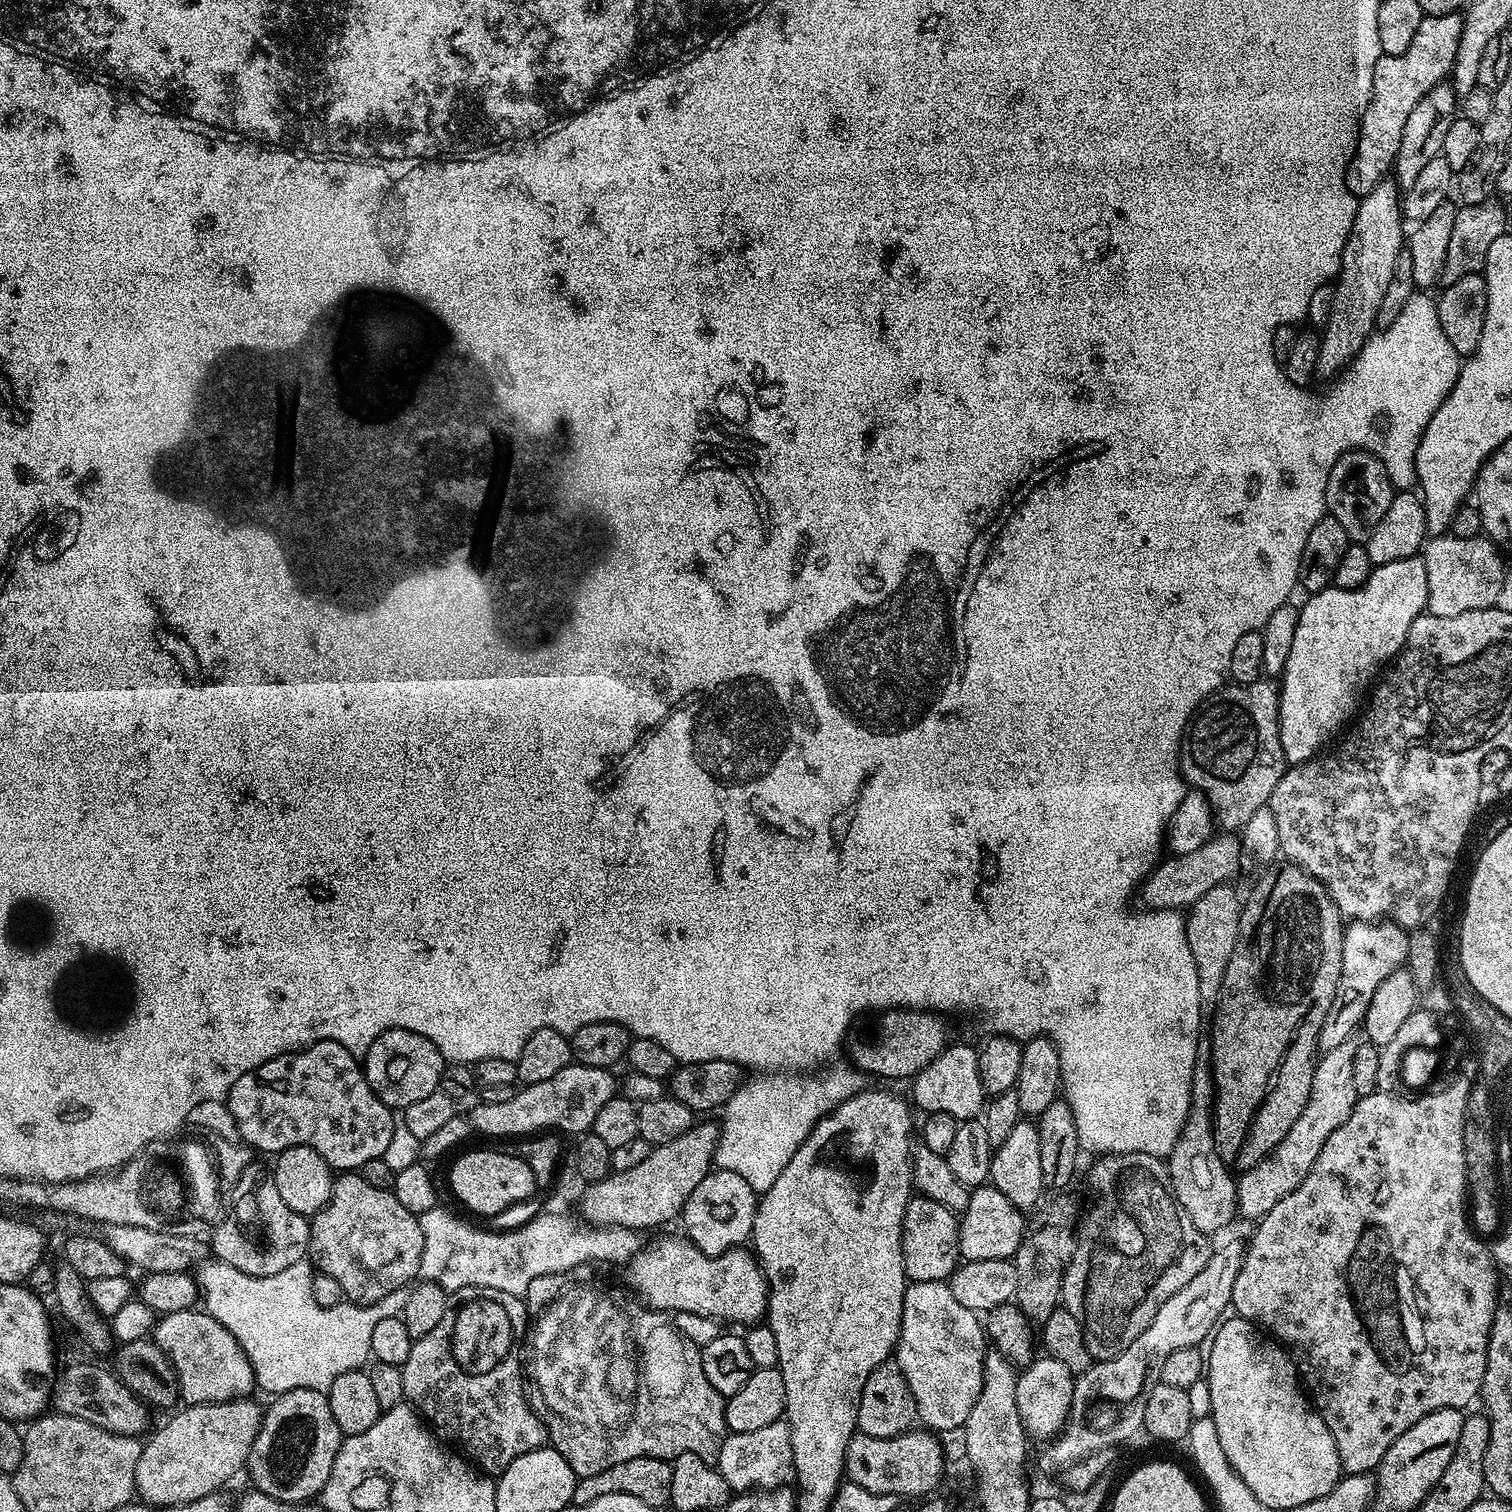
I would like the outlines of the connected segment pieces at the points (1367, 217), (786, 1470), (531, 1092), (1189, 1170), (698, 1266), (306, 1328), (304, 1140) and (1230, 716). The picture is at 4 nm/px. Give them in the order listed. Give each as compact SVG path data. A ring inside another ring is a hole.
M1386 178L1370 194L1366 194L1361 200L1352 232L1348 235L1348 241L1342 254L1340 263L1340 275L1334 281L1334 306L1330 306L1330 318L1322 326L1320 336L1320 349L1318 350L1318 362L1316 363L1316 376L1339 377L1340 373L1355 360L1362 346L1368 341L1368 337L1377 331L1376 319L1382 306L1382 298L1386 298L1386 290L1390 290L1390 282L1394 278L1394 266L1398 262L1402 249L1406 244L1406 227L1402 219L1402 192L1395 179Z
M787 1419L775 1420L770 1422L770 1426L750 1430L747 1434L733 1432L725 1435L720 1447L718 1467L722 1478L726 1478L729 1489L736 1494L785 1487L794 1476Z
M570 1063L558 1070L554 1078L546 1078L546 1082L521 1087L514 1094L514 1098L507 1102L477 1103L477 1108L470 1112L472 1127L484 1136L516 1136L515 1138L531 1137L545 1130L587 1133L594 1118L598 1118L598 1110L602 1110L602 1106L606 1106L606 1102L610 1102L617 1095L618 1080L612 1075L606 1068Z
M1202 1034L1198 1038L1198 1050L1192 1075L1192 1105L1188 1120L1174 1150L1166 1158L1168 1182L1176 1200L1190 1214L1194 1226L1205 1234L1220 1232L1232 1219L1237 1219L1236 1181L1237 1177L1224 1163L1216 1146L1216 1133L1212 1130L1212 1106L1216 1087L1212 1081L1212 1037Z
M683 1234L660 1236L643 1245L623 1269L624 1280L647 1307L658 1312L702 1314L712 1320L752 1326L765 1319L770 1281L747 1247L707 1256Z
M205 1262L199 1265L198 1284L202 1289L203 1307L218 1322L222 1322L222 1326L230 1330L230 1334L234 1334L238 1346L242 1346L254 1370L256 1388L259 1391L279 1394L295 1388L305 1388L327 1393L334 1378L338 1378L338 1374L363 1369L369 1363L372 1356L370 1338L374 1334L375 1324L382 1322L382 1318L400 1316L406 1306L409 1289L399 1288L386 1294L386 1298L377 1304L345 1302L338 1306L323 1308L318 1306L318 1302L314 1302L313 1275L314 1270L308 1264L286 1266L286 1270L269 1276L242 1274L242 1270L234 1270L234 1266L219 1262Z
M333 1040L311 1044L301 1052L288 1052L242 1074L228 1092L226 1103L234 1122L238 1122L240 1140L249 1149L279 1154L294 1146L310 1146L333 1170L360 1170L363 1164L386 1157L386 1146L390 1146L390 1138L398 1130L397 1121L392 1121L393 1109L370 1090L361 1061Z
M1261 678L1253 684L1229 683L1200 705L1189 723L1186 739L1180 746L1180 775L1195 791L1203 792L1212 805L1215 823L1224 830L1240 830L1258 809L1265 807L1274 794L1274 786L1286 771L1280 741L1280 689L1271 679Z

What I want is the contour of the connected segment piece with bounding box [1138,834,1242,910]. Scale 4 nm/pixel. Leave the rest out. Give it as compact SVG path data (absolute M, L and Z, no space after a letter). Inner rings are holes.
M1216 834L1190 854L1176 856L1171 858L1172 860L1161 859L1139 889L1138 896L1144 899L1143 907L1148 910L1161 908L1184 910L1198 902L1198 898L1206 894L1206 890L1235 881L1235 876L1240 872L1242 844L1237 837L1235 840L1232 836L1235 835Z

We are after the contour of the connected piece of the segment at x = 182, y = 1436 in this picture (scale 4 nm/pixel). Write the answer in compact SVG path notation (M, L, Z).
M245 1398L217 1404L190 1404L181 1407L182 1410L177 1416L170 1417L149 1440L143 1441L144 1449L134 1470L135 1495L146 1504L174 1506L219 1493L220 1487L231 1476L236 1476L239 1472L241 1475L242 1469L248 1463L250 1446L254 1446L254 1438L258 1434L262 1419L261 1405L256 1405L254 1401L255 1399Z

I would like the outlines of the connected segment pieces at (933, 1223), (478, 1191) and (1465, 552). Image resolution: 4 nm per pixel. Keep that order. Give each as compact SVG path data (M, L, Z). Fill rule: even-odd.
M913 1195L906 1206L906 1218L902 1230L902 1250L904 1251L904 1272L912 1282L947 1281L961 1263L960 1255L960 1221L957 1213L946 1210L942 1202L934 1202L934 1198Z
M480 1148L477 1152L461 1151L452 1169L448 1172L448 1184L452 1192L472 1212L480 1216L496 1216L507 1210L511 1204L520 1204L537 1191L534 1174L530 1166L515 1151L491 1152Z
M1433 535L1422 549L1428 583L1427 611L1433 616L1454 618L1470 610L1493 607L1502 590L1502 578L1506 571L1503 558L1501 549L1483 535L1474 538Z

